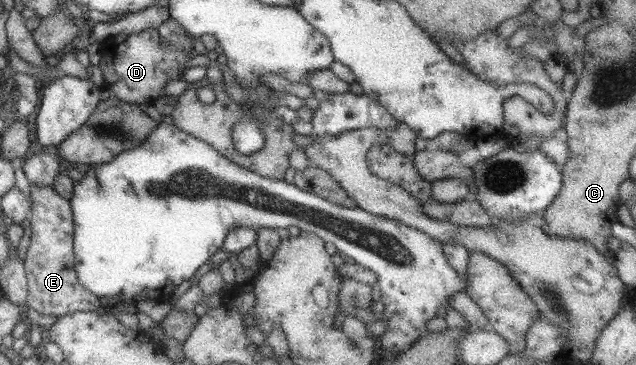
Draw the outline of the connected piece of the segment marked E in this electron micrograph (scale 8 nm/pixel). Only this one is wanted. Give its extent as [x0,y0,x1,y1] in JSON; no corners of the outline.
[23,185,98,316]

